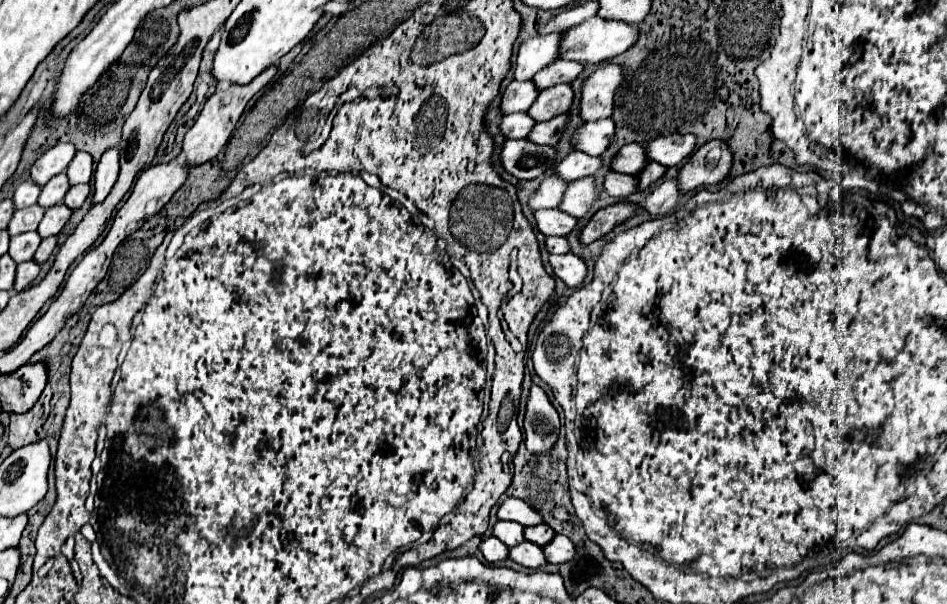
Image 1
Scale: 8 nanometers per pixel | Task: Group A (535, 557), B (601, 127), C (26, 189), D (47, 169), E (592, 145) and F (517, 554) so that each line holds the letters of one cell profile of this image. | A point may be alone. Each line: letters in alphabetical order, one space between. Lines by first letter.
A F
B E
C
D

